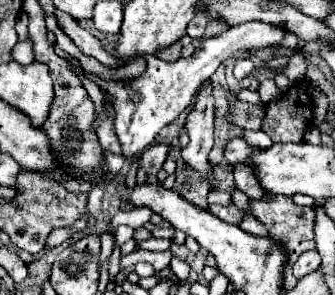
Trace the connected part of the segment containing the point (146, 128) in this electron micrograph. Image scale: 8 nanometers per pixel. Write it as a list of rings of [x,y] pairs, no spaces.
[[[249,21],[243,25],[229,27],[225,33],[205,39],[199,49],[189,59],[179,59],[175,63],[167,63],[157,59],[155,55],[145,55],[147,71],[141,77],[131,79],[129,83],[117,83],[109,81],[103,83],[103,87],[113,95],[113,107],[115,107],[115,133],[119,137],[119,143],[123,147],[123,155],[135,155],[147,145],[155,141],[155,135],[169,125],[173,119],[179,117],[179,113],[191,103],[193,93],[199,89],[203,81],[207,81],[217,67],[227,61],[237,51],[255,51],[255,49],[269,49],[277,47],[287,35],[287,29],[275,29],[275,25],[263,25],[261,21]]]

